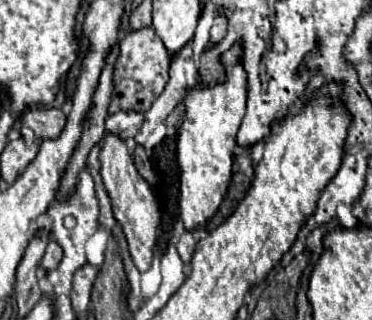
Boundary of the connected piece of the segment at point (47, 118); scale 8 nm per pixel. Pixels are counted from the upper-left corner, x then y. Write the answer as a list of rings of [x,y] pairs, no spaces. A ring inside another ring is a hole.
[[[34,107],[28,109],[20,121],[28,125],[38,139],[58,139],[58,135],[66,125],[66,115],[60,109]]]

